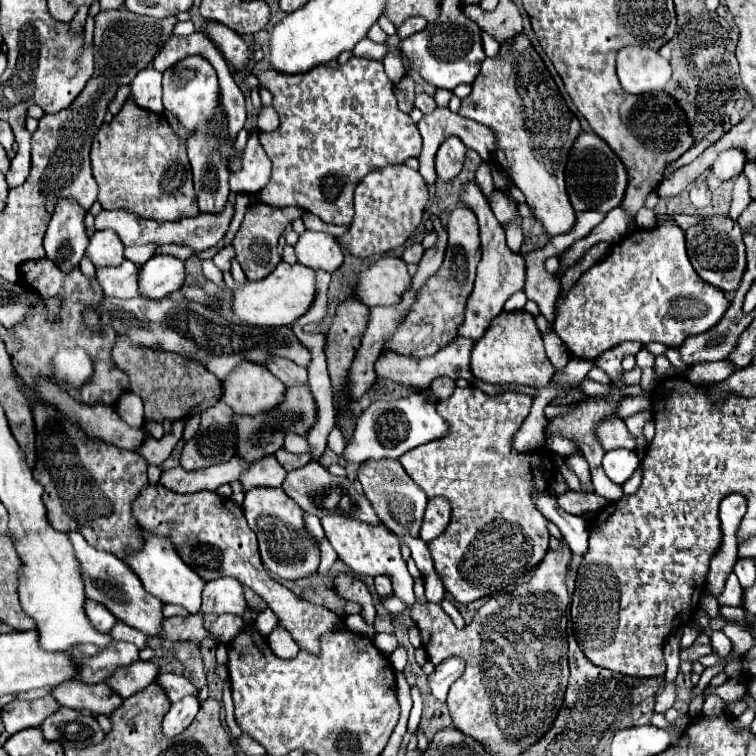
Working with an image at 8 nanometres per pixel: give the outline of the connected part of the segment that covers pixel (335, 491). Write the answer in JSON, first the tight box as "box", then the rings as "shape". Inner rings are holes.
{"box":[283,462,379,522],"shape":[[[309,462],[307,466],[303,468],[297,468],[297,470],[291,470],[283,482],[283,492],[293,498],[305,512],[317,516],[317,518],[323,518],[327,514],[341,514],[341,516],[351,516],[351,518],[357,518],[357,520],[363,520],[363,522],[379,522],[373,508],[369,506],[369,500],[359,494],[353,484],[349,482],[349,478],[339,478],[339,476],[333,476],[331,472],[327,472],[319,462]]]}

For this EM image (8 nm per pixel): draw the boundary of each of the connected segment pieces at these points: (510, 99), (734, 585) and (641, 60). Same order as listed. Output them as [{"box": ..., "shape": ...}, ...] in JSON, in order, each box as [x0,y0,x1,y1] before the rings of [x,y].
[{"box":[457,34,581,236],"shape":[[[519,34],[509,44],[503,44],[497,58],[487,58],[481,64],[481,72],[479,72],[477,80],[473,82],[473,92],[461,102],[461,108],[457,114],[463,118],[471,118],[471,120],[495,130],[499,148],[493,154],[495,156],[493,162],[499,168],[505,168],[509,172],[515,186],[525,194],[527,204],[533,210],[533,216],[543,224],[543,230],[549,236],[571,232],[573,224],[575,224],[575,210],[573,210],[567,190],[565,190],[563,170],[565,170],[567,154],[569,154],[575,138],[579,136],[581,126],[579,126],[579,120],[575,118],[575,114],[571,114],[569,108],[565,106],[549,70],[545,68],[543,60],[539,58],[539,54],[535,52],[535,48],[531,46],[531,42],[527,40],[525,34]]]},{"box":[719,572,743,606],"shape":[[[731,572],[727,578],[727,584],[723,588],[723,592],[719,594],[719,604],[729,604],[729,606],[741,606],[741,598],[743,598],[743,588],[737,580],[737,576]]]},{"box":[617,46,671,94],"shape":[[[625,46],[617,54],[617,76],[625,92],[643,94],[663,90],[671,78],[669,62],[645,46]]]}]

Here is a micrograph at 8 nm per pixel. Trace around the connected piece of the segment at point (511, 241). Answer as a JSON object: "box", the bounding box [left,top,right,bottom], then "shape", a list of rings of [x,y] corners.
{"box":[505,222,523,254],"shape":[[[507,222],[505,224],[505,234],[507,234],[507,246],[519,254],[521,252],[521,242],[523,242],[523,230],[521,230],[521,222]]]}

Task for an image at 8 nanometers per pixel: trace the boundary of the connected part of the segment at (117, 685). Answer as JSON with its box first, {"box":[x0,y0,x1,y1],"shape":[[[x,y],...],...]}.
{"box":[107,660,159,700],"shape":[[[137,660],[131,666],[119,668],[113,674],[113,678],[107,680],[107,684],[113,686],[113,690],[125,700],[131,694],[137,694],[139,690],[147,688],[151,682],[155,682],[157,674],[159,674],[159,666],[155,662]]]}

